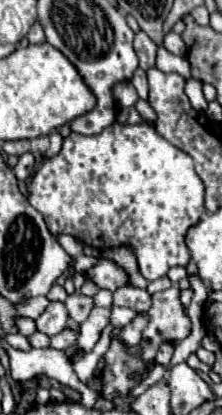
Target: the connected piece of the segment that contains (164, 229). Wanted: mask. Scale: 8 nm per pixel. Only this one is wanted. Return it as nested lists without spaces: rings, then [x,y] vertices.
[[[114,122],[106,130],[94,136],[72,132],[64,138],[64,146],[58,156],[46,158],[34,178],[28,182],[30,204],[44,216],[54,236],[66,232],[76,240],[104,250],[110,246],[128,244],[134,248],[140,273],[153,281],[172,266],[188,266],[190,250],[184,242],[186,232],[200,222],[204,208],[204,184],[194,170],[190,154],[166,142],[152,126],[136,124],[124,126]]]

